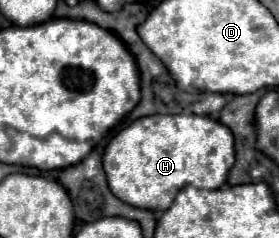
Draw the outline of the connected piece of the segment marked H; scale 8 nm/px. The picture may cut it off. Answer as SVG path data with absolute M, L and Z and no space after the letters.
M154 114L138 118L120 130L104 150L104 172L112 194L130 206L146 210L166 210L178 190L186 186L199 190L224 186L232 164L234 138L228 126L210 116L196 114Z

